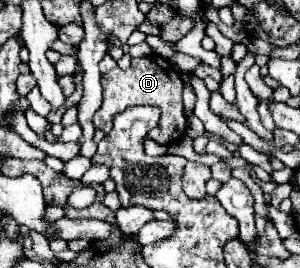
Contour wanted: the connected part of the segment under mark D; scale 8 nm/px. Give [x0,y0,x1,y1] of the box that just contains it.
[94,54,186,142]

